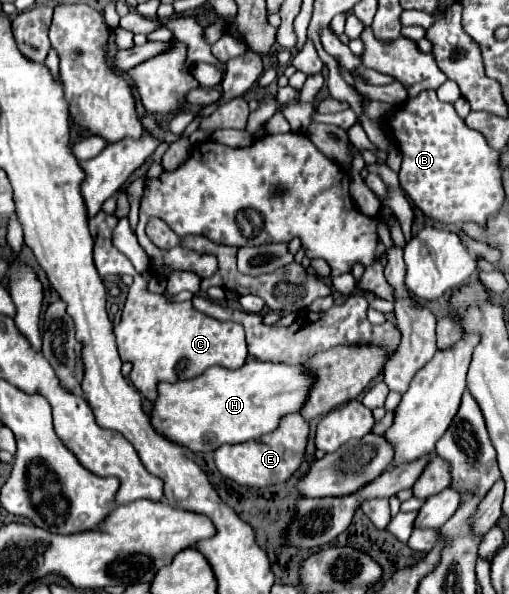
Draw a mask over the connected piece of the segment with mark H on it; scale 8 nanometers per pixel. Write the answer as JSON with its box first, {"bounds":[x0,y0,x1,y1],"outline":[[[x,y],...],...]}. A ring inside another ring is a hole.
{"bounds":[150,359,312,453],"outline":[[[252,359],[234,371],[212,367],[192,379],[184,379],[176,383],[160,381],[158,397],[152,401],[150,423],[160,435],[164,435],[172,443],[188,447],[194,453],[204,453],[204,451],[210,453],[224,443],[244,443],[274,431],[282,415],[296,413],[302,407],[310,385],[312,385],[312,375],[306,373],[302,365],[288,367],[284,363],[262,363],[258,359]]]}

